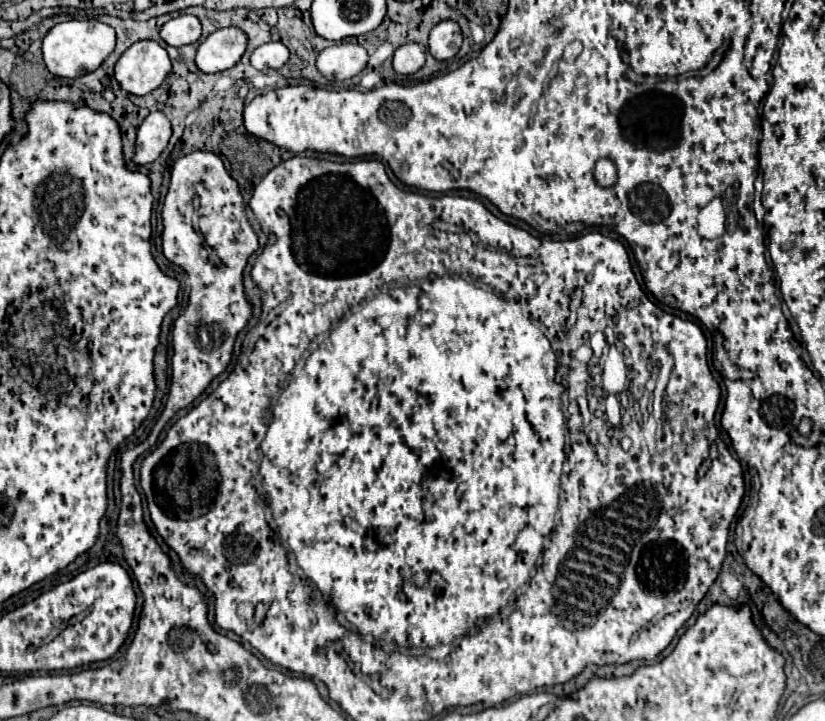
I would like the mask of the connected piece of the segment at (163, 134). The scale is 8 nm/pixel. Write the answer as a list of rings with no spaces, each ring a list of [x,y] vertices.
[[[154,110],[146,116],[146,120],[138,128],[138,138],[136,138],[136,152],[134,152],[134,164],[150,164],[154,162],[162,150],[168,146],[168,140],[172,136],[170,120]]]

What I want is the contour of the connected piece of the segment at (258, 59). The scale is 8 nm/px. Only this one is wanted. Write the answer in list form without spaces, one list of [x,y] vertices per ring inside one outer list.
[[[268,42],[268,44],[262,44],[258,46],[252,56],[250,56],[250,62],[254,68],[258,70],[268,70],[268,68],[280,68],[286,64],[288,60],[288,48],[282,44],[282,42]]]

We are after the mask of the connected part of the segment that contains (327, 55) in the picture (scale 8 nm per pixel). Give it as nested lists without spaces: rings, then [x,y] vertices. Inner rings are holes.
[[[354,42],[334,44],[318,54],[316,68],[328,80],[348,80],[354,78],[368,62],[368,52]]]

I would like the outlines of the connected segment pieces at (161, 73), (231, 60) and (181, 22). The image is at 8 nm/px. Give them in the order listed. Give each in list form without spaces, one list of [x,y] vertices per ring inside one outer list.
[[[154,40],[132,44],[116,62],[114,78],[120,88],[134,96],[144,96],[156,90],[170,74],[168,52]]]
[[[220,28],[200,42],[196,50],[196,66],[206,74],[228,70],[238,64],[246,50],[246,44],[248,38],[240,28]]]
[[[180,14],[172,20],[168,20],[162,30],[160,30],[160,38],[168,44],[168,46],[184,46],[184,44],[192,44],[200,38],[200,22],[196,16],[190,14]]]

